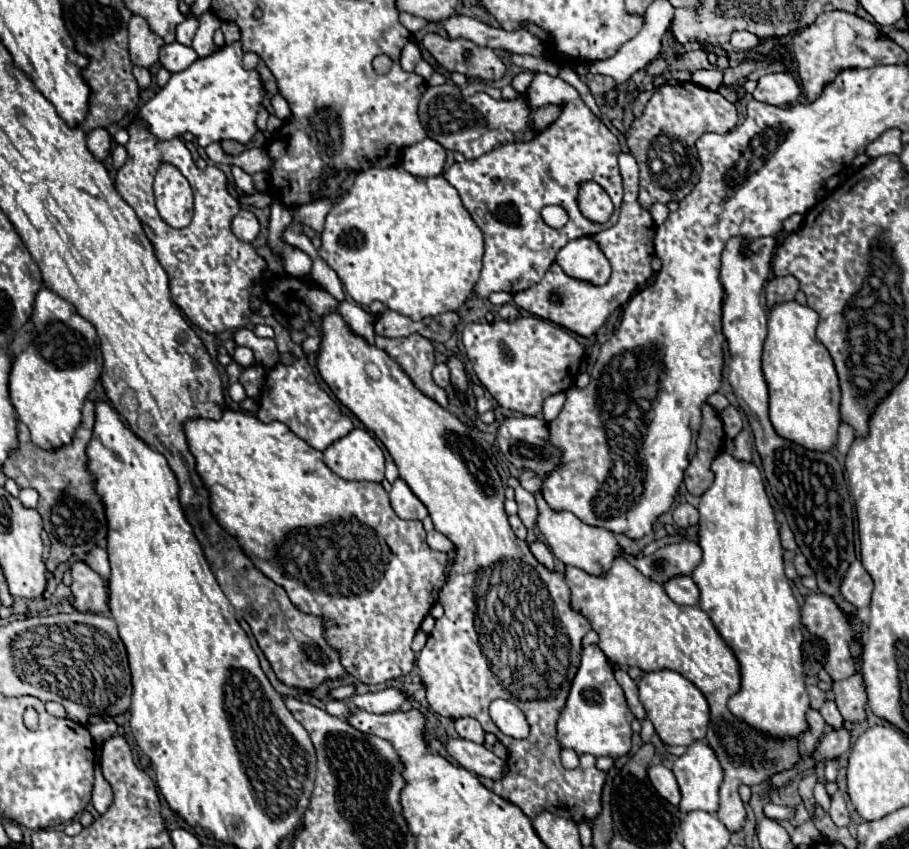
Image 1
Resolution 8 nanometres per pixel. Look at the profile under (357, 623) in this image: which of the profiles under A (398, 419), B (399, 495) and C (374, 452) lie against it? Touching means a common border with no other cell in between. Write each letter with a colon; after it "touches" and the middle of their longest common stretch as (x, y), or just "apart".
A: touches (445, 582)
B: touches (397, 514)
C: touches (342, 477)

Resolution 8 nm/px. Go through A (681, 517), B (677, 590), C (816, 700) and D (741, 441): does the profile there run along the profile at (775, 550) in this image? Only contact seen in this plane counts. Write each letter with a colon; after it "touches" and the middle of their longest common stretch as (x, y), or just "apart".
A: touches (698, 516)
B: touches (697, 588)
C: touches (808, 697)
D: touches (737, 457)

